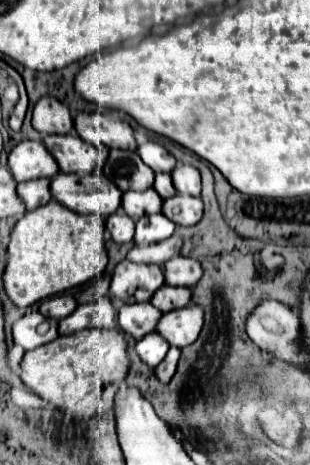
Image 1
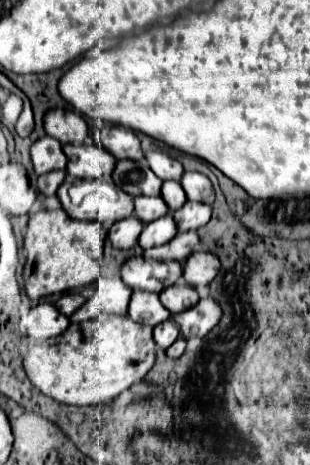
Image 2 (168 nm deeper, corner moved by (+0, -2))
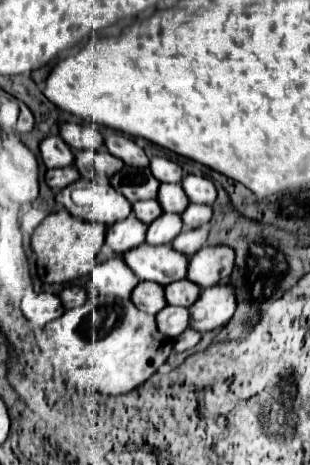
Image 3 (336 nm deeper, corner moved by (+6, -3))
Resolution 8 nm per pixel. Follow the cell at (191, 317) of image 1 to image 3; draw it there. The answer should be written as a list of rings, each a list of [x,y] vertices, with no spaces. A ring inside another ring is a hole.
[[[218,284],[204,288],[200,292],[200,298],[190,306],[190,326],[208,332],[224,326],[236,310],[236,294],[234,288],[228,284]]]

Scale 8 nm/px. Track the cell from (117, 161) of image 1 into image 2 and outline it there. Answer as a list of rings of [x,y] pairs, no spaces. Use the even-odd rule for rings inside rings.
[[[120,159],[116,161],[116,169],[112,173],[114,183],[128,195],[160,195],[162,181],[148,169],[148,163]]]

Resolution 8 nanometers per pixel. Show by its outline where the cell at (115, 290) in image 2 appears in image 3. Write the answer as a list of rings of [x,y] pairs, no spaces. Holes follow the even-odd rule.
[[[122,256],[110,258],[102,264],[98,264],[90,272],[88,286],[92,290],[98,290],[100,296],[112,294],[118,298],[130,298],[130,292],[138,284],[138,278],[134,278],[134,272],[126,266]]]

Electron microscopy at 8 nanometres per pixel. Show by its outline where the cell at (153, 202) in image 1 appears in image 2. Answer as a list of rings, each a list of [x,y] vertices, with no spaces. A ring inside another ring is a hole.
[[[134,197],[134,215],[146,225],[162,215],[166,215],[170,209],[164,203],[162,197]]]

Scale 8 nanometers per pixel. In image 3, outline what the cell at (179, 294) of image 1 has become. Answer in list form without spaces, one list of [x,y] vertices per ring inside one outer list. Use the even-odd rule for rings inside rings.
[[[178,280],[166,286],[166,300],[170,306],[192,306],[200,296],[200,286],[190,280]]]

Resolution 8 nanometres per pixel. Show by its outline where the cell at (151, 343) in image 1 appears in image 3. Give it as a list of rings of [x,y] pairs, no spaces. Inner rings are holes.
[[[166,306],[156,314],[156,322],[158,322],[158,330],[164,336],[176,338],[180,336],[188,324],[190,324],[190,312],[188,308],[178,308],[178,306]]]

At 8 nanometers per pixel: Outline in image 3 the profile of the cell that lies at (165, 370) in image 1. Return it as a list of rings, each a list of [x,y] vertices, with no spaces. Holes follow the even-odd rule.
[[[188,328],[186,332],[182,332],[182,334],[176,338],[176,342],[174,342],[174,352],[184,352],[184,350],[194,348],[194,346],[200,342],[200,338],[202,338],[202,334],[200,334],[198,330]]]

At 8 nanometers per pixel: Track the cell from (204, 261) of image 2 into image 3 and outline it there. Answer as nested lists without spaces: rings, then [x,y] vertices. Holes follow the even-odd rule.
[[[204,246],[190,258],[188,280],[200,288],[208,288],[228,280],[232,268],[234,250],[230,250],[230,246]]]

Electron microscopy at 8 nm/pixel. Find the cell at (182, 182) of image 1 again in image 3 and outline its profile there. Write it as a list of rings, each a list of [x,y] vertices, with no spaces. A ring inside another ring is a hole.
[[[188,174],[182,180],[182,188],[188,194],[190,202],[194,202],[194,204],[208,204],[208,206],[212,206],[214,200],[216,200],[216,186],[212,184],[212,180],[208,180],[204,176]]]

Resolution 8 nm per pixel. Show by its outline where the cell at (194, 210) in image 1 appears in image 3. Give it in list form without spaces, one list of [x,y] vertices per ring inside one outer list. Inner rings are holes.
[[[190,204],[184,212],[182,212],[182,220],[184,220],[184,230],[194,230],[200,228],[202,224],[208,224],[212,218],[212,208],[210,206],[200,206],[200,204]]]

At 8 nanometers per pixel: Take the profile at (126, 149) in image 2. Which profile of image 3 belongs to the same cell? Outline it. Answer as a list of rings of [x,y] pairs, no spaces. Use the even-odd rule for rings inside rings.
[[[114,132],[114,134],[106,136],[106,148],[110,154],[120,158],[124,164],[138,166],[138,168],[146,168],[150,164],[146,152],[132,138],[128,138],[122,132]]]

